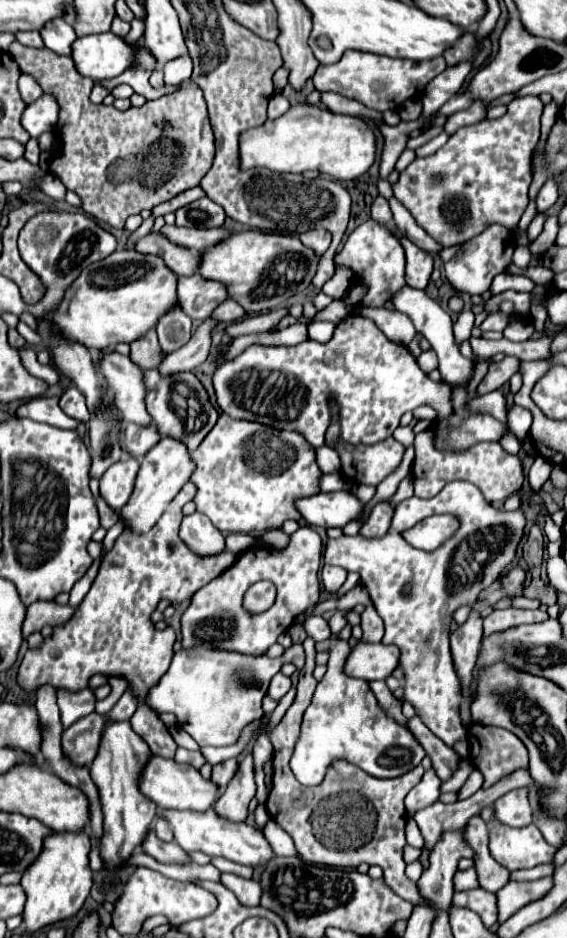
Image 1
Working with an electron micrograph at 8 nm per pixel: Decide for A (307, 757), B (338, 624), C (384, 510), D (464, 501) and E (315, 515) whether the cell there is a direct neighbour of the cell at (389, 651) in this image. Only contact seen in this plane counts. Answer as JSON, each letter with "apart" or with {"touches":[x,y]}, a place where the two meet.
{"A":{"touches":[351,675]},"B":"apart","C":"apart","D":{"touches":[397,649]},"E":"apart"}

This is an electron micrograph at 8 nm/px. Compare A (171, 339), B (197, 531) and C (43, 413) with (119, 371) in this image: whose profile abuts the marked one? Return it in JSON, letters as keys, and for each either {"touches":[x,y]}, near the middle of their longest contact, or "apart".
{"A":"apart","B":"apart","C":"apart"}

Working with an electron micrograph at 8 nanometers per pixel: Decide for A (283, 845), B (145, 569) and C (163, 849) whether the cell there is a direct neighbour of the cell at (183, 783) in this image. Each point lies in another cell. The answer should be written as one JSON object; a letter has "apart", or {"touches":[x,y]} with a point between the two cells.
{"A":"apart","B":{"touches":[162,756]},"C":"apart"}

